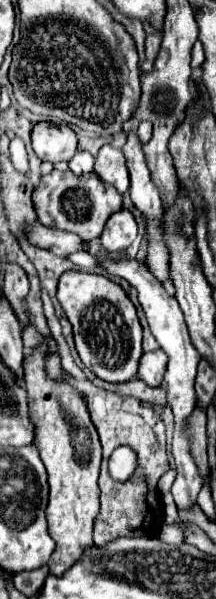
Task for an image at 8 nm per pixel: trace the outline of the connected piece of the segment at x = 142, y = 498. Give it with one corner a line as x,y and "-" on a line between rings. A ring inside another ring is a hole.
48,353
48,363
46,363
46,373
48,377
56,377
56,381
68,381
80,395
84,397
88,405
88,413
92,417
92,423
96,425
96,431
100,435
102,443
102,469
100,469
100,515
96,519
96,529
94,529
94,543
96,545
108,545
108,541
114,541
114,537
128,537
134,531
140,531
144,527
146,515
162,515
162,503
160,503
160,493
158,493
158,479
170,469
168,459
166,459
166,431
164,423
154,409
144,407
140,399
136,397
122,397
110,391
104,391
88,381
78,381
68,373
62,373
60,365
60,355
-
118,445
130,445
138,453
138,469
134,471
132,479
126,483
116,483
108,475
108,457

